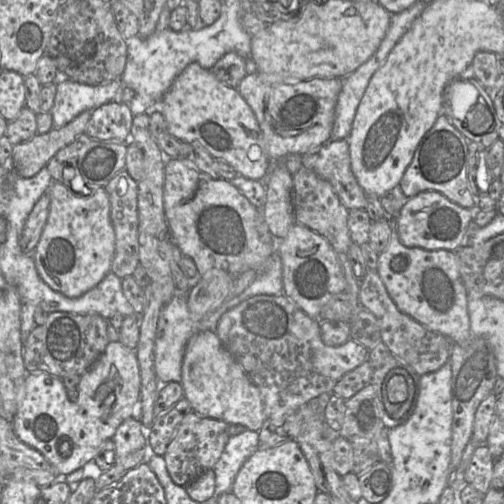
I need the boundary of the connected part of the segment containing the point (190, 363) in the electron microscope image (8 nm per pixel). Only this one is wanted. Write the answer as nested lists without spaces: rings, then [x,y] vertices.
[[[215,331],[195,333],[187,342],[182,364],[184,397],[199,415],[260,431],[267,419],[259,388],[223,345]]]

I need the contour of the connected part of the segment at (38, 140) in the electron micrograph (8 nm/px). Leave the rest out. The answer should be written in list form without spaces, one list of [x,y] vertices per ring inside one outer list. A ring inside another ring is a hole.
[[[93,110],[84,111],[61,128],[36,134],[30,140],[14,145],[11,157],[15,173],[23,178],[35,176],[59,150],[85,132],[92,113]]]

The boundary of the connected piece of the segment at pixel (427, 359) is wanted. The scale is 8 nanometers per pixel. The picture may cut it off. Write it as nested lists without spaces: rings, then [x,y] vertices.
[[[368,269],[359,283],[358,303],[378,320],[382,342],[389,352],[402,358],[417,374],[424,375],[441,368],[450,360],[451,341],[441,333],[429,330],[401,312],[390,298],[377,270]]]

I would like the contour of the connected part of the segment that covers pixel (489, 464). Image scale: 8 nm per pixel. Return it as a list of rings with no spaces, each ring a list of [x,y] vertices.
[[[478,445],[466,469],[466,483],[472,485],[482,494],[487,493],[491,488],[490,483],[493,475],[494,462],[495,460],[487,445]]]

